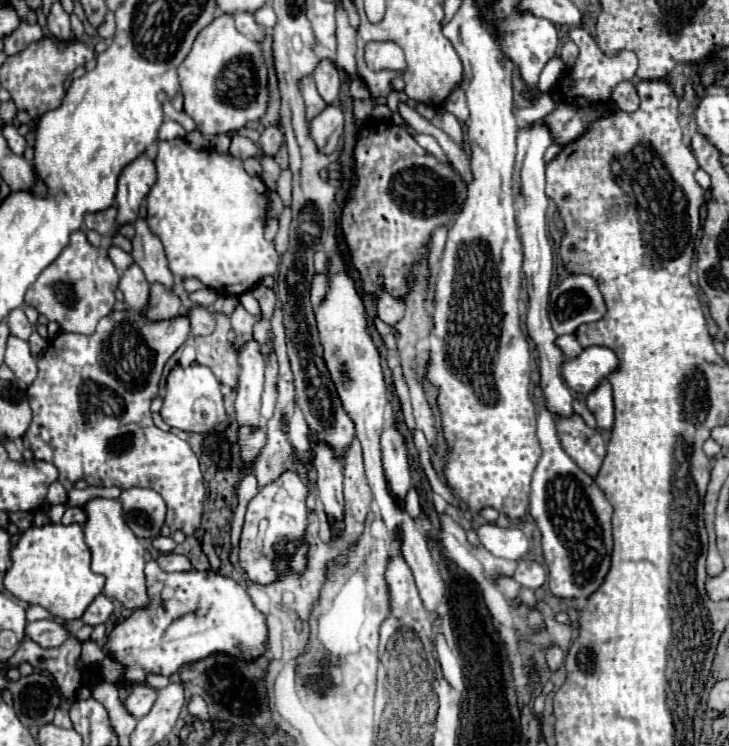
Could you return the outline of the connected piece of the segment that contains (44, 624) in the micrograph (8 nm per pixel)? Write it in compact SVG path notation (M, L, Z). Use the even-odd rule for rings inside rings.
M41 619L41 621L33 621L33 623L27 623L25 627L25 635L35 641L37 645L41 645L43 649L49 649L49 647L59 647L67 637L67 629L49 621L49 619Z

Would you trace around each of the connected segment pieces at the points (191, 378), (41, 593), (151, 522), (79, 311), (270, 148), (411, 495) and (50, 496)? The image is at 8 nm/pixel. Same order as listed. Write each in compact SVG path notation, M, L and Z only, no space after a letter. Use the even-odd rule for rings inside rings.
M193 363L189 367L175 367L167 377L167 393L163 399L161 417L169 427L177 427L187 433L209 433L221 421L225 421L223 395L219 381L209 367Z
M47 523L43 527L29 527L11 551L11 567L5 573L5 589L13 597L29 605L41 605L51 615L65 621L81 619L103 587L103 575L95 575L91 571L91 549L85 543L83 527L79 523Z
M131 487L121 491L117 501L123 505L125 523L137 537L153 539L159 535L165 521L165 503L157 491Z
M83 231L71 235L71 243L63 253L37 277L25 295L25 303L35 307L49 321L57 321L63 331L91 335L101 317L109 315L115 305L115 289L119 273L105 251L93 247Z
M267 127L261 133L261 137L259 137L259 147L261 147L261 151L265 155L271 155L273 157L273 155L277 155L277 151L281 147L281 141L283 141L281 131L277 127Z
M411 485L411 489L405 495L405 509L417 521L417 515L421 511L421 507L419 507L419 497L417 497L417 491L415 491L415 485Z
M59 481L51 483L49 493L47 493L47 501L51 505L65 505L67 503L67 491L65 491L65 487Z

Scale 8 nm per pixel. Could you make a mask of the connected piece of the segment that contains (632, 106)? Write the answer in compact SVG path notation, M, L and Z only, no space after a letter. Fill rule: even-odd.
M630 81L619 83L611 93L611 99L619 105L621 110L628 113L636 111L640 105L640 98L635 87L630 86L631 83Z

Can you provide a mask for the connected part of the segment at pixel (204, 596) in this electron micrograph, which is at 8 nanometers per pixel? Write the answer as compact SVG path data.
M153 559L145 567L147 575L147 593L149 607L133 611L129 619L119 623L111 635L103 651L113 659L121 661L127 667L127 675L121 681L129 681L133 685L143 683L147 673L173 675L183 663L199 661L211 653L223 651L241 659L255 659L263 653L263 643L267 639L267 625L261 611L255 609L247 591L229 577L217 575L213 571L185 571L185 573L165 573Z

